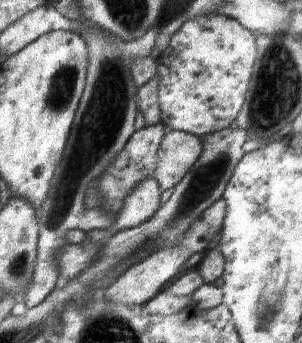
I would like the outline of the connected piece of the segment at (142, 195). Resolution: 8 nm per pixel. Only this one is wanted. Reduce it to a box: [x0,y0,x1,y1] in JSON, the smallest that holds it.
[112,178,165,233]

